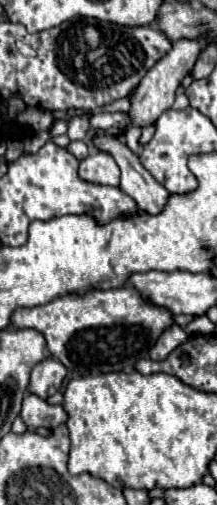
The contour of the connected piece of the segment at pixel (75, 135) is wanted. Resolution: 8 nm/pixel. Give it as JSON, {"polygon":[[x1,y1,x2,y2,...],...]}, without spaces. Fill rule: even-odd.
{"polygon":[[71,117,69,129,67,129,67,137,69,137,71,141,87,139,87,131,89,131,89,121,87,121,87,117]]}

